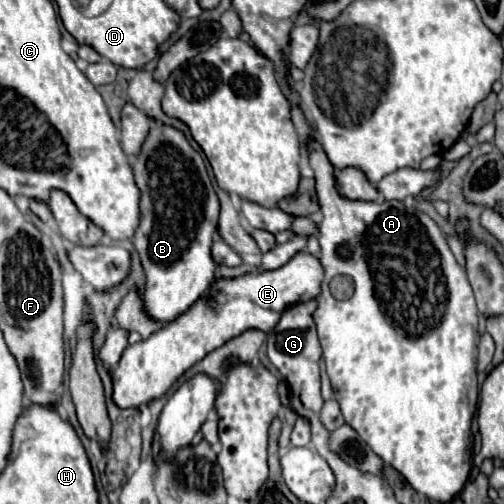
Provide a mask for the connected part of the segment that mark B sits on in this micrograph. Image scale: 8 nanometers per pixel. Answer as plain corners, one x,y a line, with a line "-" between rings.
155,124
149,132
135,158
133,172
135,184
141,190
141,222
133,244
145,272
145,288
141,292
143,312
151,320
167,324
207,294
215,280
211,236
217,230
219,200
199,152
189,146
179,130
163,124

